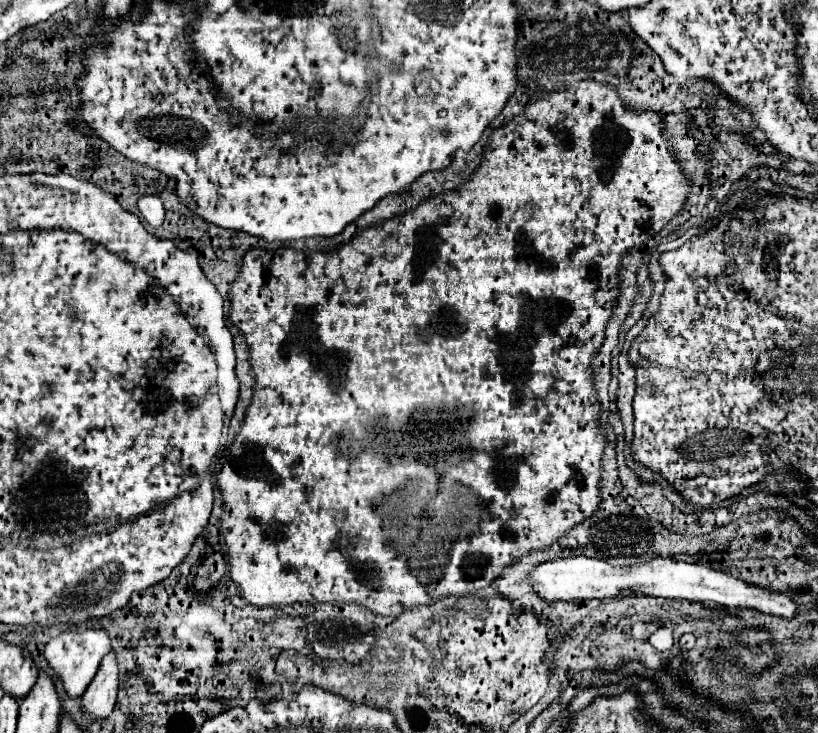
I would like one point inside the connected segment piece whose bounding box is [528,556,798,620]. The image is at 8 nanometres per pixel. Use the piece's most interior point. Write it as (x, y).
(566, 578)

